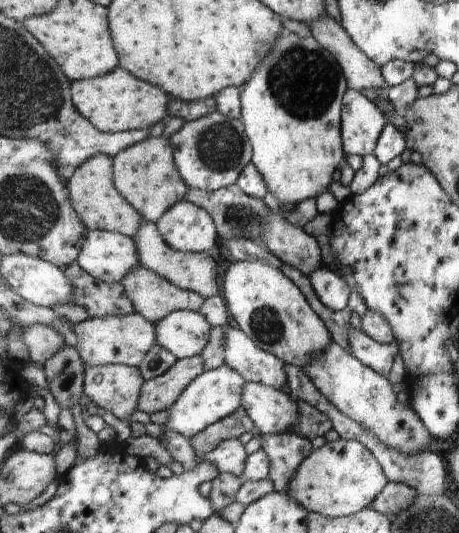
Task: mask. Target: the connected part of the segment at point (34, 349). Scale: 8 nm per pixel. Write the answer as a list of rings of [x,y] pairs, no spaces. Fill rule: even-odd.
[[[43,324],[26,328],[22,340],[28,346],[30,361],[42,366],[66,347],[64,335],[60,335],[54,327]]]

